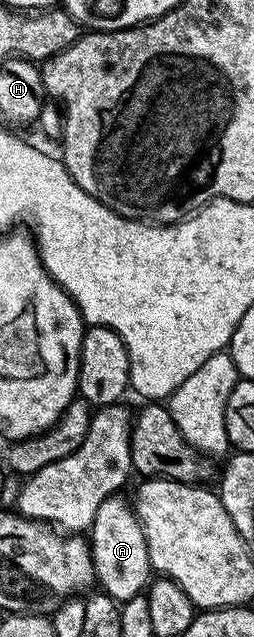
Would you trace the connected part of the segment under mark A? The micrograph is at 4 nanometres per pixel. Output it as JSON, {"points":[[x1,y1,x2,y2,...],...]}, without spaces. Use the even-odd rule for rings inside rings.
{"points":[[110,497,102,501,89,528,89,542,93,548,97,575,101,583,103,579,102,590,108,597,116,601,131,599,135,595,144,594,145,588,153,579,153,568,149,549,147,548,147,537,143,532,141,521,135,513,134,506,132,506,128,500,126,503,125,500,119,498,120,497]]}

